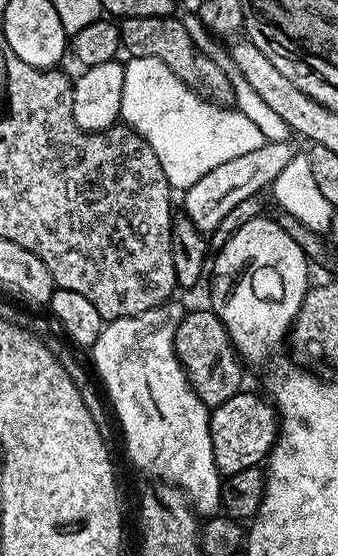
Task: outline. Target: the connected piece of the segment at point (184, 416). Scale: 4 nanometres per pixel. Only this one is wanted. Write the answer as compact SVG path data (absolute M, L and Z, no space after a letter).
M168 300L157 309L137 316L112 318L104 325L101 336L89 347L89 354L95 361L95 370L99 373L97 378L109 399L110 409L115 418L119 417L117 426L123 429L123 442L127 445L132 464L152 474L152 479L179 487L196 511L215 512L221 506L221 475L213 460L211 415L197 392L193 392L187 373L175 354L175 333L184 313L182 301Z

